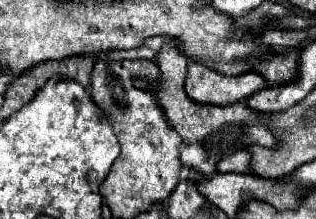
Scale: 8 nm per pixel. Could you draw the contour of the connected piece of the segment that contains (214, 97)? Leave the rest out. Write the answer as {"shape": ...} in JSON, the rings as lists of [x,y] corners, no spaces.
{"shape":[[[189,62],[185,92],[199,104],[231,106],[269,88],[267,80],[257,70],[247,70],[239,76],[225,76],[201,62]]]}

